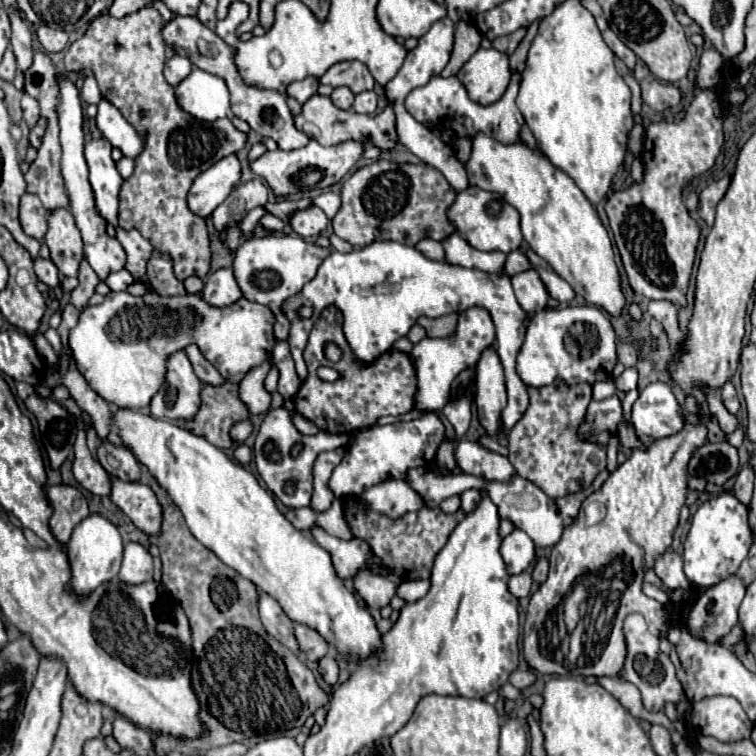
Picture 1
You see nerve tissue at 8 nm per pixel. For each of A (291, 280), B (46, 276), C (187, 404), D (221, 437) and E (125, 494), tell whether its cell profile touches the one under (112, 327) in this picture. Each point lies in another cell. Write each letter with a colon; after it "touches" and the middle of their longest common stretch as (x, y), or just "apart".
A: touches (269, 309)
B: apart
C: touches (164, 375)
D: touches (230, 381)
E: apart

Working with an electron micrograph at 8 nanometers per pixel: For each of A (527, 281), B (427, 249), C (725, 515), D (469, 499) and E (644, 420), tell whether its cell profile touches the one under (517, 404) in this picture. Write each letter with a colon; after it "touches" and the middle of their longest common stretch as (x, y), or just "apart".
A: touches (517, 300)
B: touches (427, 256)
C: apart
D: apart
E: apart

